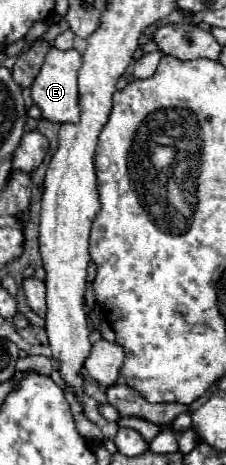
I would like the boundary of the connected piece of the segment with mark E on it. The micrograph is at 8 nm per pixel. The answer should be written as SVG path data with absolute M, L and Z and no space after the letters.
M54 45L48 49L44 65L38 77L32 83L32 99L42 109L42 117L58 123L76 123L80 117L78 109L78 69L82 65L82 55L76 49L56 49Z

